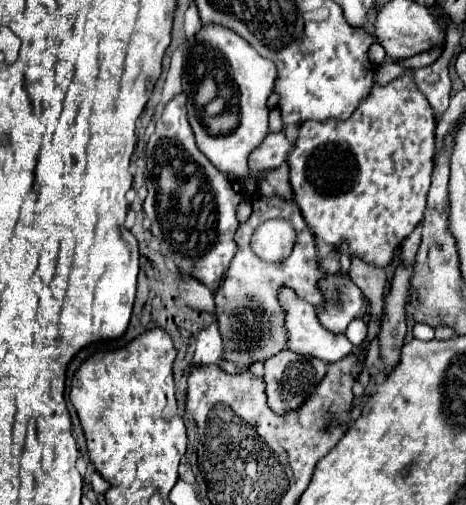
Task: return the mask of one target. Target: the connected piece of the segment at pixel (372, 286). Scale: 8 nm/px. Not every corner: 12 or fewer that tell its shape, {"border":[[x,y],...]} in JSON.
{"border":[[352,258],[350,280],[370,302],[368,338],[360,352],[380,332],[386,274],[360,258]]}

